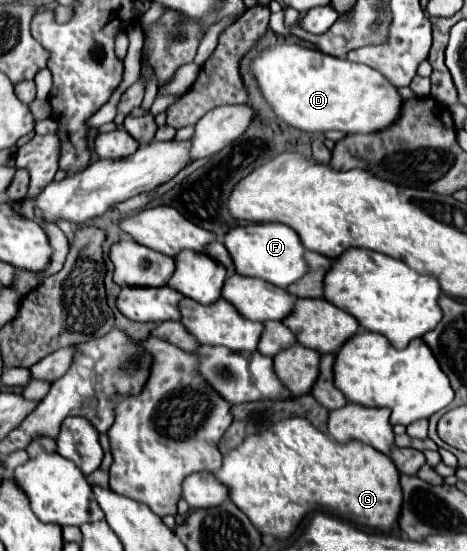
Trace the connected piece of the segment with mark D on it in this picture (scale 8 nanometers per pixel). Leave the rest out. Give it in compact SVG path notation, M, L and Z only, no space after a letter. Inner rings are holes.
M275 43L265 47L253 61L251 61L251 73L259 85L259 91L263 99L269 103L273 113L285 121L287 125L301 129L301 131L329 131L337 129L343 133L373 133L389 127L401 109L401 95L397 89L375 69L359 63L351 63L347 59L325 55L317 49L307 49L295 43Z

